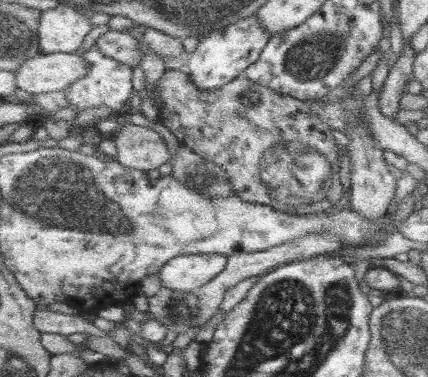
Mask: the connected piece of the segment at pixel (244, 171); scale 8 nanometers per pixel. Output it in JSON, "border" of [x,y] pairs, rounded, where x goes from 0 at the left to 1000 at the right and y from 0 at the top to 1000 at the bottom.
{"border":[[[390,186],[371,225],[360,228],[357,252],[371,289],[371,318],[407,353],[425,387],[439,387],[481,422],[519,440],[540,475],[554,517],[586,541],[614,541],[680,568],[680,573],[717,573],[745,568],[764,557],[769,536],[722,533],[713,546],[671,546],[657,531],[612,512],[617,493],[612,469],[612,424],[621,403],[661,371],[694,371],[720,390],[736,393],[759,424],[778,440],[792,432],[787,390],[773,361],[773,340],[757,326],[710,268],[671,255],[629,231],[612,231],[612,265],[605,279],[568,276],[568,244],[591,233],[593,218],[572,202],[526,223],[507,239],[474,239],[456,225],[456,215],[437,186]]]}

